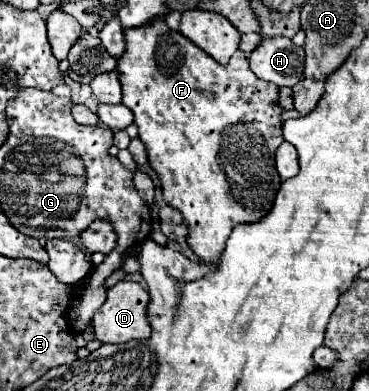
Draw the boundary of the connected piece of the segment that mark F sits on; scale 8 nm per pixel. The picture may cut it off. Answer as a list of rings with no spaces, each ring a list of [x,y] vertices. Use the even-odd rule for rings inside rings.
[[[163,17],[147,25],[125,29],[125,51],[117,57],[117,73],[123,89],[123,105],[135,115],[139,139],[147,147],[151,167],[157,171],[163,199],[181,211],[189,225],[187,243],[203,263],[217,263],[231,229],[239,223],[259,221],[273,205],[279,189],[275,151],[283,143],[277,105],[279,87],[265,83],[249,71],[247,57],[237,51],[227,65],[209,59],[195,43],[167,27]]]

